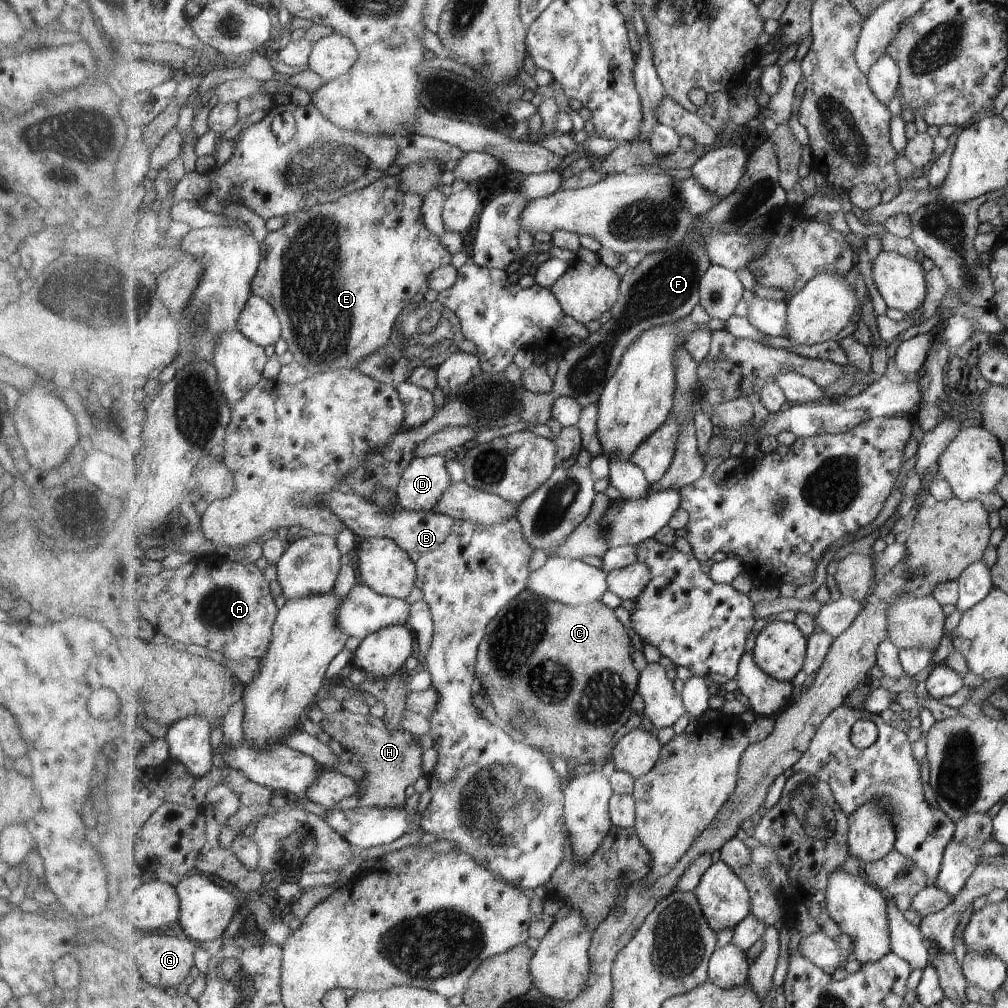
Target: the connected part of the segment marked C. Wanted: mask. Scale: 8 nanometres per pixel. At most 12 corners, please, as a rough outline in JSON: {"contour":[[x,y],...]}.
{"contour":[[526,589],[476,676],[551,757],[613,761],[640,672],[615,610]]}

